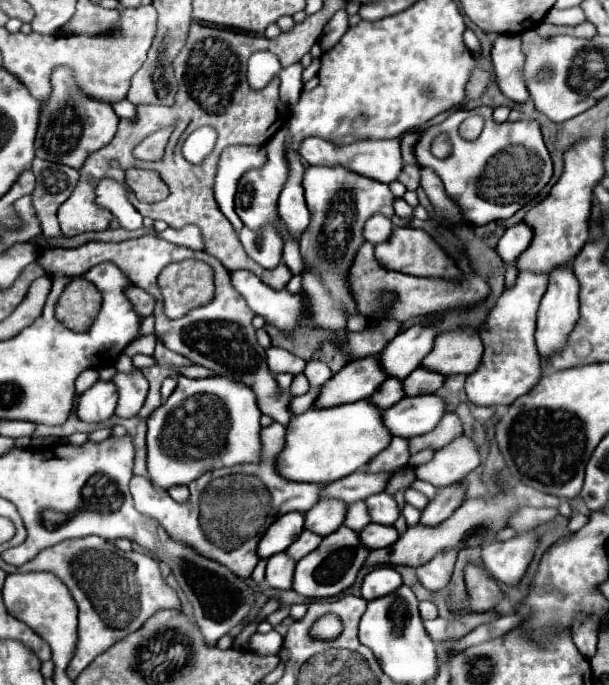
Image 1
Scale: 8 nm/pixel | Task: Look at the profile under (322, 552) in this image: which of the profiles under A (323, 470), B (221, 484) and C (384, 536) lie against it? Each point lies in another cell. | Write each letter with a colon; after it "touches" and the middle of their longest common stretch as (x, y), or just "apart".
A: apart
B: apart
C: touches (363, 542)

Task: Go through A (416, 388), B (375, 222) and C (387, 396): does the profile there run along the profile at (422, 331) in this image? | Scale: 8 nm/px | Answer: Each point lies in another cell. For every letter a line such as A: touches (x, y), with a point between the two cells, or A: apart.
A: touches (412, 371)
B: apart
C: touches (396, 377)

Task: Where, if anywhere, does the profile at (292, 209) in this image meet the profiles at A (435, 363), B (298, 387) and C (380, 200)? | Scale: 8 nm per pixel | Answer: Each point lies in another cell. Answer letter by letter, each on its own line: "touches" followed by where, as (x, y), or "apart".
A: apart
B: apart
C: touches (305, 203)

